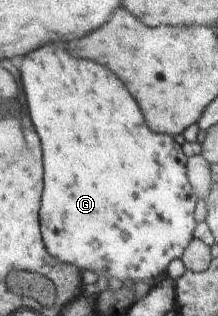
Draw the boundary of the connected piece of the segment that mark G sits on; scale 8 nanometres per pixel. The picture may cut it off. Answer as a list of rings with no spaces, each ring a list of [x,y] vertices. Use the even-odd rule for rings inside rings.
[[[52,43],[27,54],[21,61],[20,70],[23,85],[26,84],[28,92],[28,106],[36,130],[44,142],[44,164],[46,164],[46,188],[43,190],[44,198],[41,201],[39,219],[41,230],[47,249],[60,262],[77,266],[81,271],[91,270],[98,276],[105,276],[107,280],[117,278],[123,284],[127,282],[149,283],[156,286],[167,277],[170,263],[180,259],[186,252],[188,245],[195,239],[195,230],[198,221],[195,217],[198,195],[190,182],[187,173],[188,157],[182,152],[182,146],[174,140],[171,134],[157,133],[147,125],[147,120],[139,102],[129,92],[123,80],[118,78],[108,67],[90,59],[79,59],[70,54],[70,45],[66,43]]]

